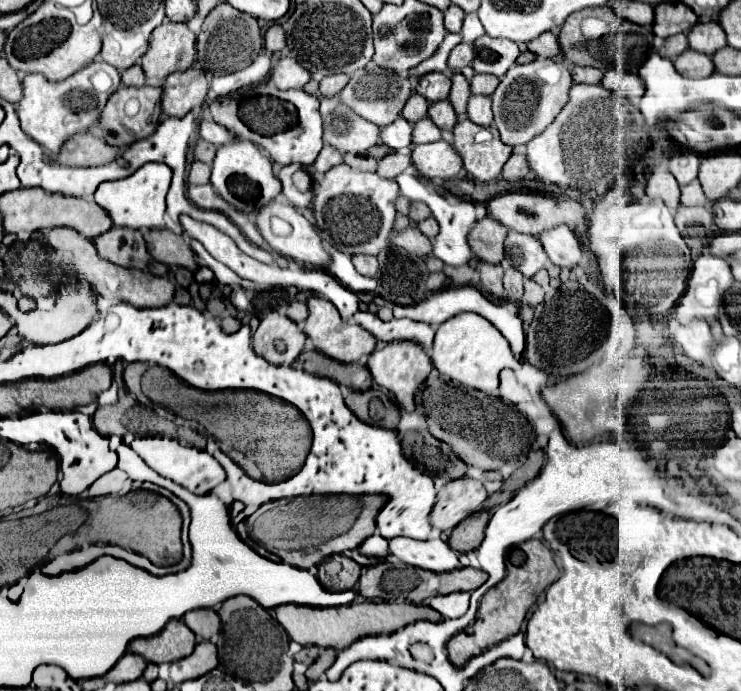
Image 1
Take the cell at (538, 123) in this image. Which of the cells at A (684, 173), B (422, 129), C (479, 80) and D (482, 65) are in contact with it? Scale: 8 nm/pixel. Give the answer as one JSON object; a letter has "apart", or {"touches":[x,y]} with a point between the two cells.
{"A":"apart","B":"apart","C":{"touches":[496,86]},"D":{"touches":[507,69]}}

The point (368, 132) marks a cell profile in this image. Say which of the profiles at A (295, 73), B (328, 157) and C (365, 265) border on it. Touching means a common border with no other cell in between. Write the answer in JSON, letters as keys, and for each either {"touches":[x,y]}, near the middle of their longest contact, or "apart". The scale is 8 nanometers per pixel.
{"A":"apart","B":{"touches":[335,148]},"C":"apart"}

